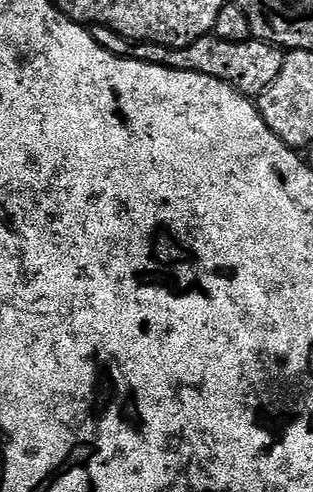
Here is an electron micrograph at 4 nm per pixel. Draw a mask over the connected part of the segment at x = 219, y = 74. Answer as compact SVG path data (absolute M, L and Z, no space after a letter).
M93 26L90 33L96 43L104 46L104 50L108 50L108 54L164 66L177 72L204 74L208 78L216 78L232 86L240 94L251 98L261 96L264 90L268 90L268 86L272 86L272 82L276 82L276 74L280 74L286 61L283 49L278 45L267 44L265 40L257 38L244 42L224 42L224 38L211 34L201 36L199 40L183 48L169 48L163 44L139 44L133 40L126 40L104 26Z

